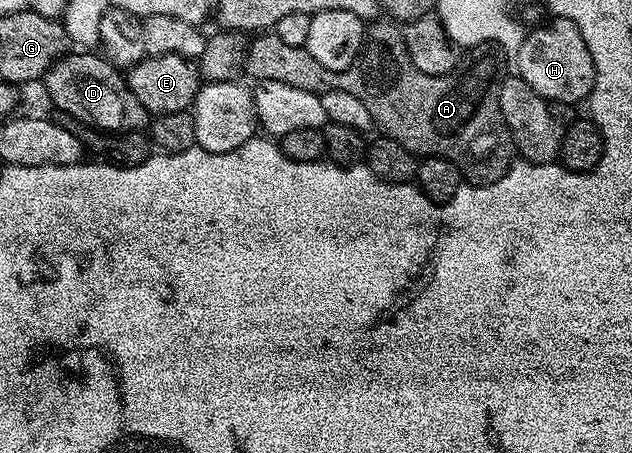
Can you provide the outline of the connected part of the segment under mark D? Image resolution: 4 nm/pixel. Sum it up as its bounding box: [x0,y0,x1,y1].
[45,51,146,135]

